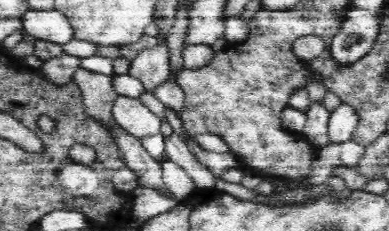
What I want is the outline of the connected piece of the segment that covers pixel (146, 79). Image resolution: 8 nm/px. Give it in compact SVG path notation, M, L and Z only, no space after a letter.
M159 42L155 47L141 51L132 60L128 75L139 80L147 92L154 92L170 79L170 61L169 48Z

